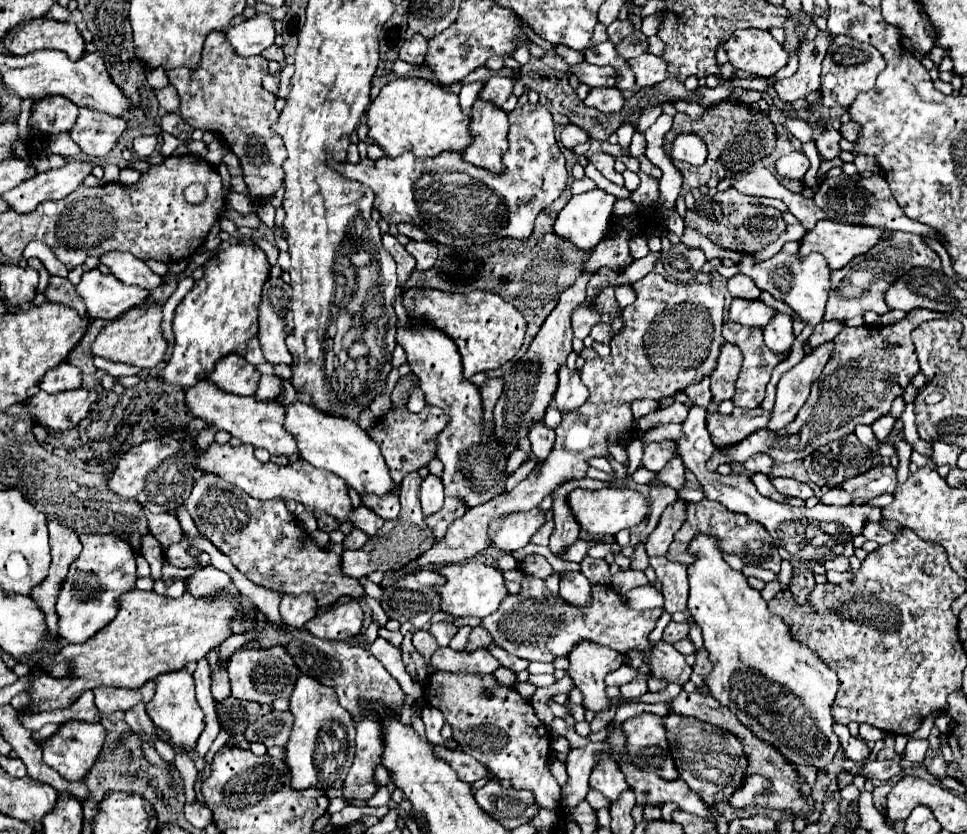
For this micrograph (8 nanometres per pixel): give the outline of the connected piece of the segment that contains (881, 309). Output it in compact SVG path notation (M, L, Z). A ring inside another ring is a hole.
M891 232L889 240L879 242L871 252L867 252L867 256L857 256L845 268L831 272L831 290L823 320L849 320L869 310L879 316L889 312L887 304L883 304L883 288L887 288L887 284L891 284L891 280L895 280L899 272L907 272L907 268L915 266L941 270L941 260L931 248L925 246L921 236L907 232Z

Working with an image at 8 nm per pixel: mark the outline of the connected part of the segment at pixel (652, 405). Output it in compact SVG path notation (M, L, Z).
M635 400L635 402L631 404L633 418L637 418L637 420L639 420L641 416L645 416L645 414L653 412L657 406L659 406L659 402L657 402L657 400Z

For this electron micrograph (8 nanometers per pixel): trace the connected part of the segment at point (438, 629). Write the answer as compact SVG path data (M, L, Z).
M439 622L439 624L431 624L429 632L437 638L437 642L439 642L439 644L449 646L451 638L457 634L457 628L455 628L451 622Z

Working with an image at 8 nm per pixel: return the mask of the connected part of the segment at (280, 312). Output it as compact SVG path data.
M269 278L263 286L259 342L269 364L293 364L293 356L285 344L285 338L293 332L293 320L289 310L291 288L281 278Z

